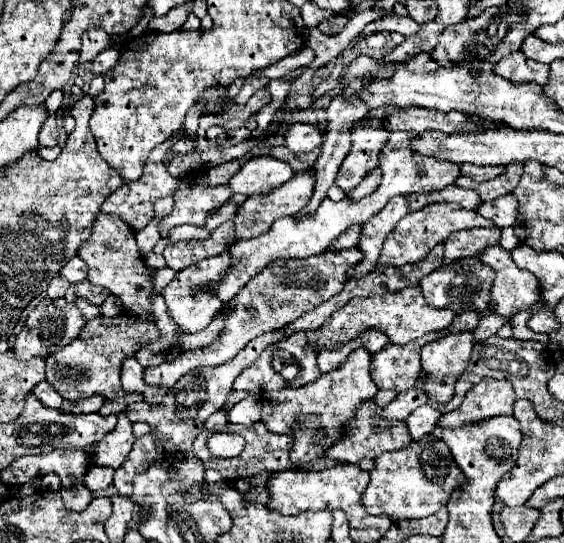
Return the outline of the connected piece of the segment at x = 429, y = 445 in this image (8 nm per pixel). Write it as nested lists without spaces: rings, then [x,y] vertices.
[[[430,435],[422,437],[420,441],[412,441],[408,449],[376,457],[362,503],[370,515],[388,515],[392,521],[422,519],[444,507],[450,499],[450,493],[462,483],[464,473],[452,459],[450,449],[436,435]]]

